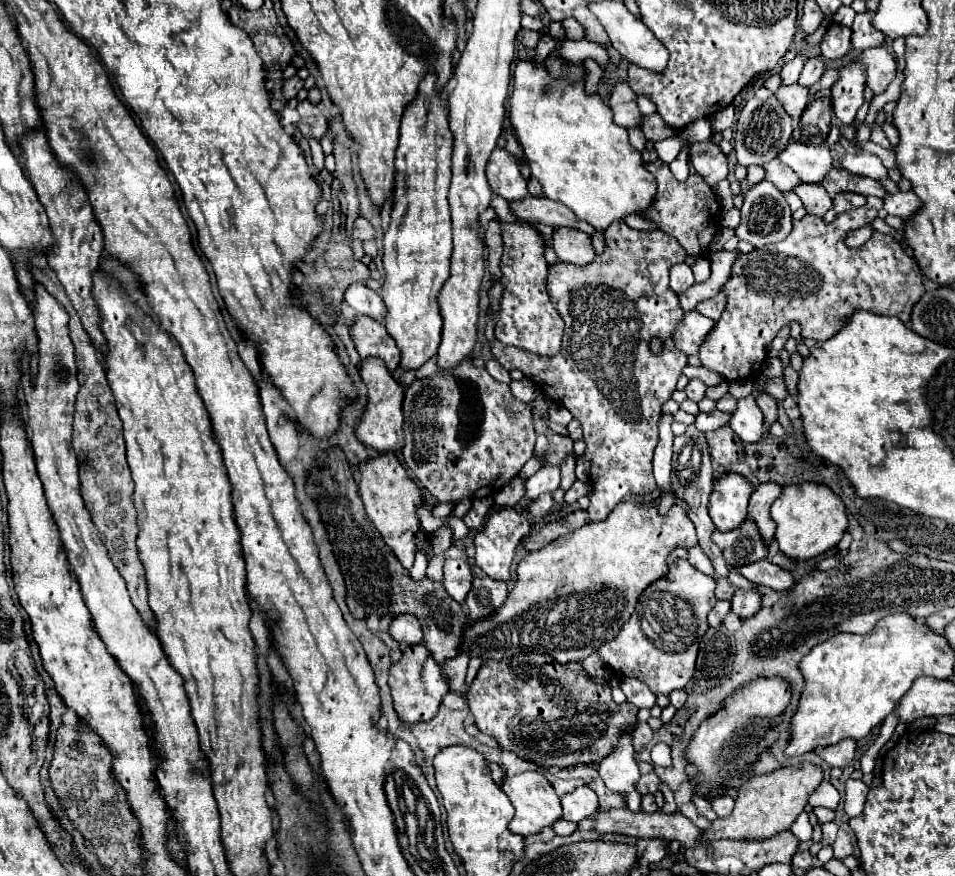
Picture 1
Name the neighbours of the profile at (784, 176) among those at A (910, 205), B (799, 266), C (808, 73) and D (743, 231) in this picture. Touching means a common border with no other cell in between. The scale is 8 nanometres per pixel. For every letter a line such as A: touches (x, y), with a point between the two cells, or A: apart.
A: apart
B: apart
C: apart
D: touches (774, 185)

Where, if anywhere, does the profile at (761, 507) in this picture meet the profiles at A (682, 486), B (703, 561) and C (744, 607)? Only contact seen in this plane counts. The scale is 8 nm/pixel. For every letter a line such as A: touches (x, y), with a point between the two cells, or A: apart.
A: apart
B: apart
C: apart

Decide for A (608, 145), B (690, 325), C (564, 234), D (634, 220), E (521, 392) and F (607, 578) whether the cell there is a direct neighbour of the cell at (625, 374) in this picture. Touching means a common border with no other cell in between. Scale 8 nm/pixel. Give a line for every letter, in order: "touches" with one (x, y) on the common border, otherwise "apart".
A: touches (612, 223)
B: touches (673, 338)
C: touches (577, 265)
D: touches (638, 229)
E: touches (533, 383)
F: touches (611, 511)

